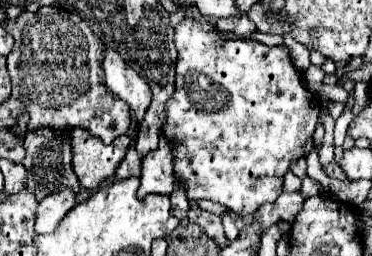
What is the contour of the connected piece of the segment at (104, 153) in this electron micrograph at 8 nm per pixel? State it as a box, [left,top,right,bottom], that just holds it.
[72,130,132,190]

